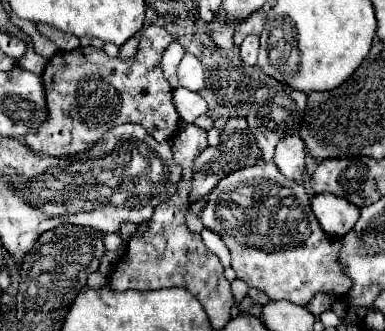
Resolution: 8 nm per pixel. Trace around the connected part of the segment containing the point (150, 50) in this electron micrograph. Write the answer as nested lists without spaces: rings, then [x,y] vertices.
[[[145,27],[141,31],[139,39],[139,51],[131,59],[119,59],[109,57],[103,49],[97,47],[77,47],[67,53],[57,53],[49,59],[45,71],[43,71],[43,85],[45,85],[45,97],[47,97],[47,121],[39,125],[37,133],[27,133],[25,143],[43,155],[61,157],[61,155],[75,155],[81,151],[87,151],[103,133],[107,133],[111,127],[119,123],[139,123],[143,125],[155,141],[169,141],[175,137],[179,127],[179,115],[173,105],[173,91],[169,83],[165,81],[161,73],[161,55],[171,43],[171,35],[163,27]]]

